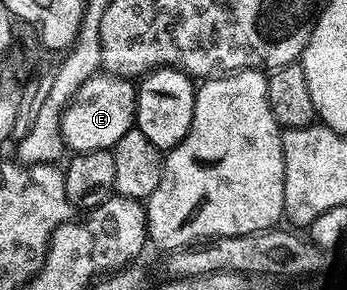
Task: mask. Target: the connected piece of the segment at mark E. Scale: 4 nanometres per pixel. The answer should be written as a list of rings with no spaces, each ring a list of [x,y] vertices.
[[[103,70],[86,78],[72,101],[64,109],[60,119],[60,134],[65,149],[73,153],[102,150],[116,145],[118,138],[126,134],[136,123],[137,85],[127,76],[115,76]]]

